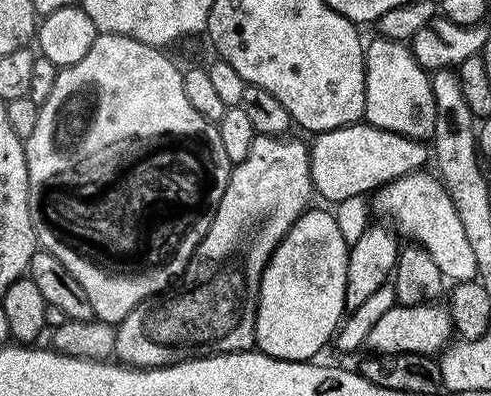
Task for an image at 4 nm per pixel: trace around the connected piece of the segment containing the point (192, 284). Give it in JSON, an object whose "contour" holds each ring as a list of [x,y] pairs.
{"contour":[[[256,135],[252,148],[249,149],[249,157],[245,161],[234,164],[231,176],[225,185],[225,193],[221,197],[221,205],[217,205],[217,213],[205,233],[205,237],[197,245],[191,260],[183,270],[178,280],[176,289],[168,290],[166,293],[157,294],[151,298],[141,301],[139,305],[127,317],[121,320],[115,328],[117,333],[117,345],[115,346],[114,358],[128,367],[168,367],[170,363],[181,363],[184,359],[201,359],[205,355],[228,355],[234,351],[249,351],[255,347],[255,318],[257,317],[257,305],[259,304],[259,286],[265,265],[271,259],[271,254],[277,249],[277,245],[289,233],[289,229],[308,210],[310,199],[313,199],[313,188],[311,186],[311,152],[308,144],[292,137],[280,137],[278,135]]]}

